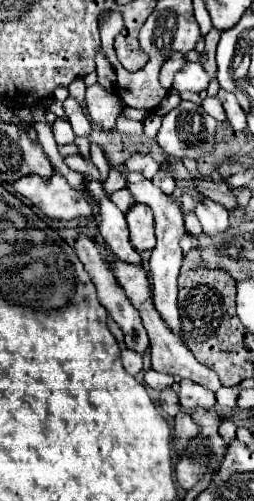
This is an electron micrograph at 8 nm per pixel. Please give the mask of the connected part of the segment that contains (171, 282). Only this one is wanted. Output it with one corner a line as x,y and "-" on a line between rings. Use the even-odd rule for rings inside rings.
127,173
127,181
129,181
127,189
133,193
133,197
139,203
149,205
155,213
157,247
151,251
151,257
149,257
149,271
151,271
151,279
153,279
153,301
155,301
157,311
161,313
161,317
169,325
169,329
175,335
181,335
181,319
179,319
179,311
177,311
177,277
179,277
179,269
181,269
181,261
183,261
183,251
179,247
179,239
185,233
183,213
179,209
179,203
171,195
165,195
149,179
145,179
137,173

